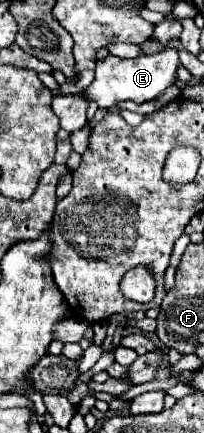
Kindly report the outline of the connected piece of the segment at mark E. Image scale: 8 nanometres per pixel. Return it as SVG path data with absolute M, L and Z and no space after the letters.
M166 46L164 50L156 54L140 54L136 58L120 58L108 54L104 60L96 62L96 78L94 82L86 88L84 96L88 100L96 100L100 108L112 108L124 100L134 100L134 102L146 102L158 98L168 86L172 86L178 78L178 50Z

